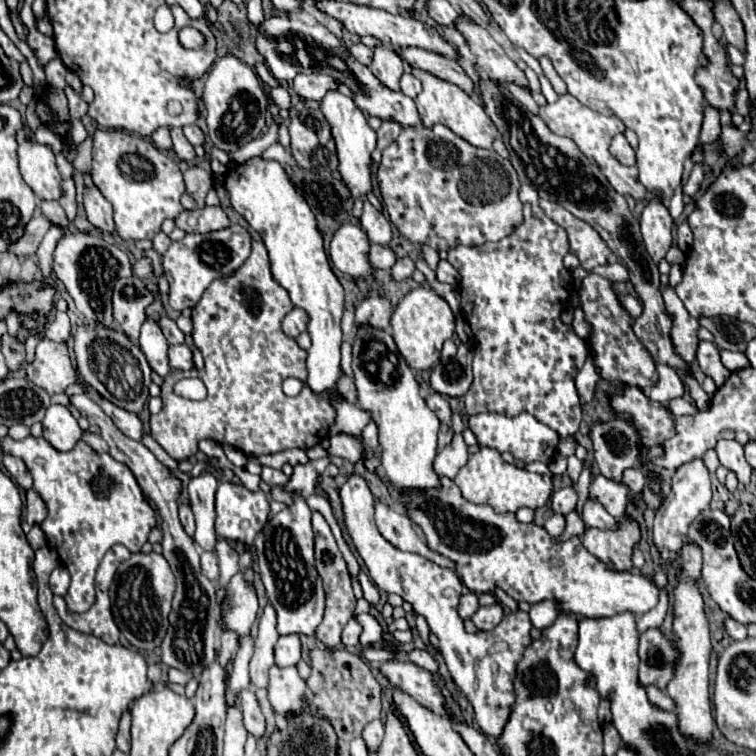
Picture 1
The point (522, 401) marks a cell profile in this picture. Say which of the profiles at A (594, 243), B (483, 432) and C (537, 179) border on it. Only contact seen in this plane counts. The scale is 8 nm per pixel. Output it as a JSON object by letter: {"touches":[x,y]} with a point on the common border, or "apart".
{"A":{"touches":[555,223]},"B":{"touches":[518,415]},"C":{"touches":[532,187]}}

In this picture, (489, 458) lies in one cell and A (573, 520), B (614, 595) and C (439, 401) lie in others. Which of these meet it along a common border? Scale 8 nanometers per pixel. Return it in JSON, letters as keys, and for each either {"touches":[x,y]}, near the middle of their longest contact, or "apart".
{"A":"apart","B":{"touches":[479,503]},"C":"apart"}

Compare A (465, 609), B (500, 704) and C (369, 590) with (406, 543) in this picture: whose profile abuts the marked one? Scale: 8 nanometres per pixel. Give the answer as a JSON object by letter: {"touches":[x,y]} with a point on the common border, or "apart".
{"A":"apart","B":{"touches":[387,539]},"C":"apart"}

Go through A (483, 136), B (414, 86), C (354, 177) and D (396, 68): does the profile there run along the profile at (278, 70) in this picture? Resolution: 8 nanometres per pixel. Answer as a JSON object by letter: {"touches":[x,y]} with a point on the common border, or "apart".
{"A":{"touches":[417,111]},"B":{"touches":[406,95]},"C":{"touches":[359,108]},"D":{"touches":[381,81]}}

